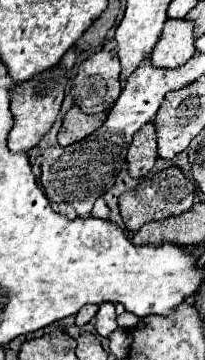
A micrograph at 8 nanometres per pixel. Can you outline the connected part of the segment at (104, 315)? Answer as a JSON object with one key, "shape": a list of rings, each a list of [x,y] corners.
{"shape":[[[102,303],[100,309],[98,309],[98,313],[96,313],[96,331],[102,337],[108,337],[116,329],[118,329],[118,325],[116,325],[114,303]]]}

